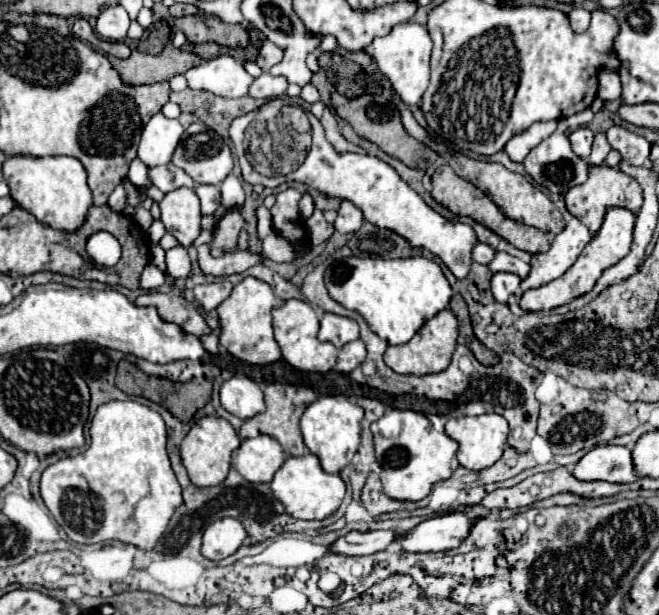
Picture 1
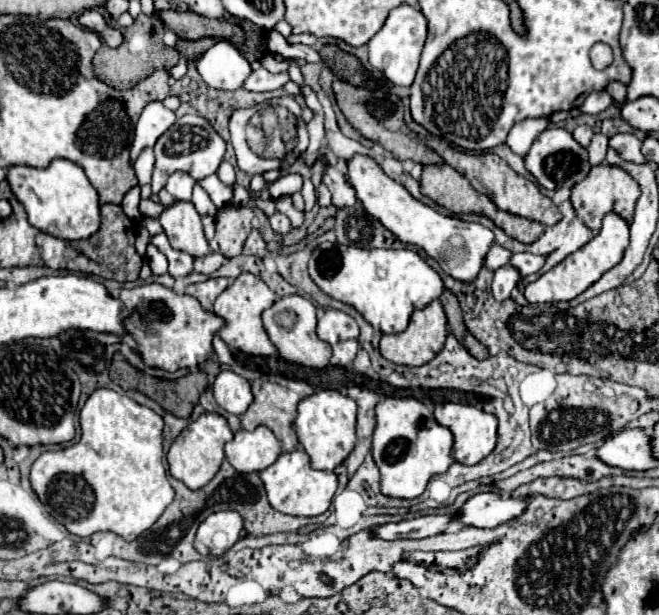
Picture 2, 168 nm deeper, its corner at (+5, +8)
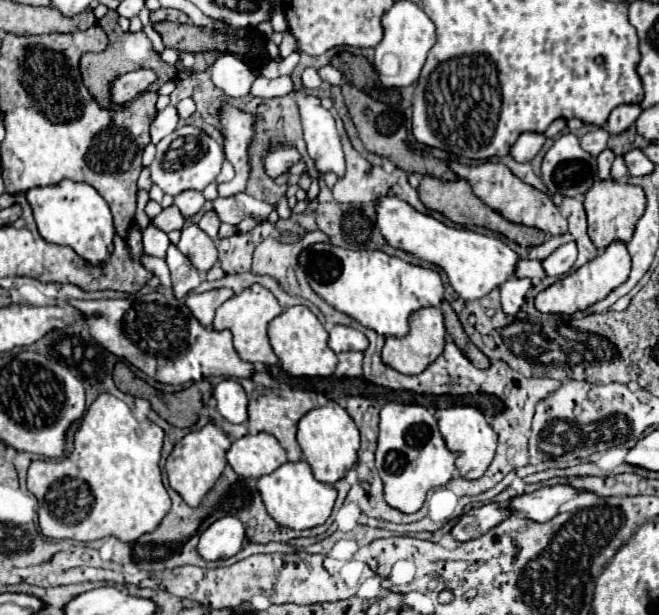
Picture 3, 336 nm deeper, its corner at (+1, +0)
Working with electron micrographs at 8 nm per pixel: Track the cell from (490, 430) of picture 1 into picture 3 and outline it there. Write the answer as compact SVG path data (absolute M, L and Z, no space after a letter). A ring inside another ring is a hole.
M448 407L448 409L438 409L436 419L438 419L438 427L440 427L440 433L442 433L448 449L458 453L456 467L458 467L460 475L464 479L482 477L494 459L496 443L498 443L498 435L486 423L486 417L476 407Z

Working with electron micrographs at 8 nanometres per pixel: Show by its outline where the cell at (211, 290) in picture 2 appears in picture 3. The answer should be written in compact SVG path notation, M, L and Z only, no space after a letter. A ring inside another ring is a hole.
M212 289L212 291L206 291L206 293L190 293L186 297L186 305L188 309L192 311L192 315L206 327L212 327L212 321L214 321L214 311L234 295L232 289Z

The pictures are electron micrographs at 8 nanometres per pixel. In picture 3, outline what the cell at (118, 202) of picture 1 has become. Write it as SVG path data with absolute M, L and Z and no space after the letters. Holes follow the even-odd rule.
M168 105L164 111L160 111L156 115L156 119L152 121L152 127L150 127L150 135L152 135L152 143L156 145L160 139L164 139L166 135L170 135L174 129L176 129L176 123L178 123L178 113L176 113L176 107L174 105Z

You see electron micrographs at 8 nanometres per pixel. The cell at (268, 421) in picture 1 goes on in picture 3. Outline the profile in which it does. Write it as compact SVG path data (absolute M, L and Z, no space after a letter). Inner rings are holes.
M258 391L252 393L250 397L250 407L248 407L248 433L258 435L262 431L274 435L280 445L288 453L288 461L300 461L302 451L296 443L296 425L306 415L310 409L318 407L318 399L314 391L292 391L292 397L282 397L282 395L262 395Z

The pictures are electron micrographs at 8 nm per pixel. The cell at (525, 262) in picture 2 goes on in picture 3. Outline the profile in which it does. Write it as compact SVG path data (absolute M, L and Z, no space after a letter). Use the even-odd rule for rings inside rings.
M566 243L562 247L558 247L552 255L548 255L544 261L542 261L542 269L546 271L546 275L552 275L552 277L558 277L562 273L566 273L574 261L576 261L576 245L574 243Z

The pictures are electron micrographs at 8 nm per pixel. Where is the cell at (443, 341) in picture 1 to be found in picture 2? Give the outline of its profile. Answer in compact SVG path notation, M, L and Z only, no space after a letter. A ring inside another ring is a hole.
M432 301L424 309L416 309L410 315L410 323L408 323L406 331L396 333L396 335L382 335L380 353L382 353L384 359L388 359L388 361L392 361L396 365L418 367L418 365L424 365L424 363L432 361L436 357L436 353L444 347L446 335L448 335L448 331L446 331L444 309L442 309L440 301Z

